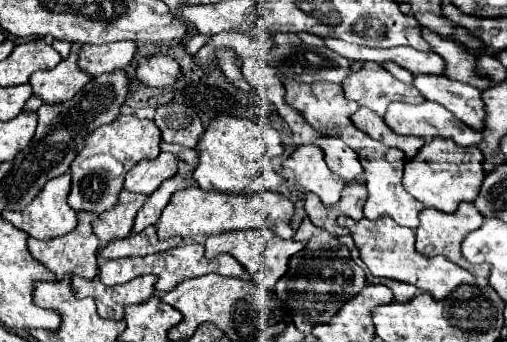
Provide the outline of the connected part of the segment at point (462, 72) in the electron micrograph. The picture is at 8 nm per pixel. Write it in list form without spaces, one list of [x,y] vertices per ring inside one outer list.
[[[422,28],[422,36],[428,40],[428,44],[432,46],[432,50],[436,50],[448,64],[448,68],[444,70],[444,74],[452,80],[460,80],[464,84],[470,84],[470,86],[478,86],[478,88],[484,88],[488,86],[488,80],[486,78],[480,78],[476,72],[474,72],[474,66],[476,66],[476,58],[470,56],[468,52],[464,52],[460,46],[456,46],[454,42],[450,40],[442,40],[438,34],[434,32],[428,32],[428,28]]]

